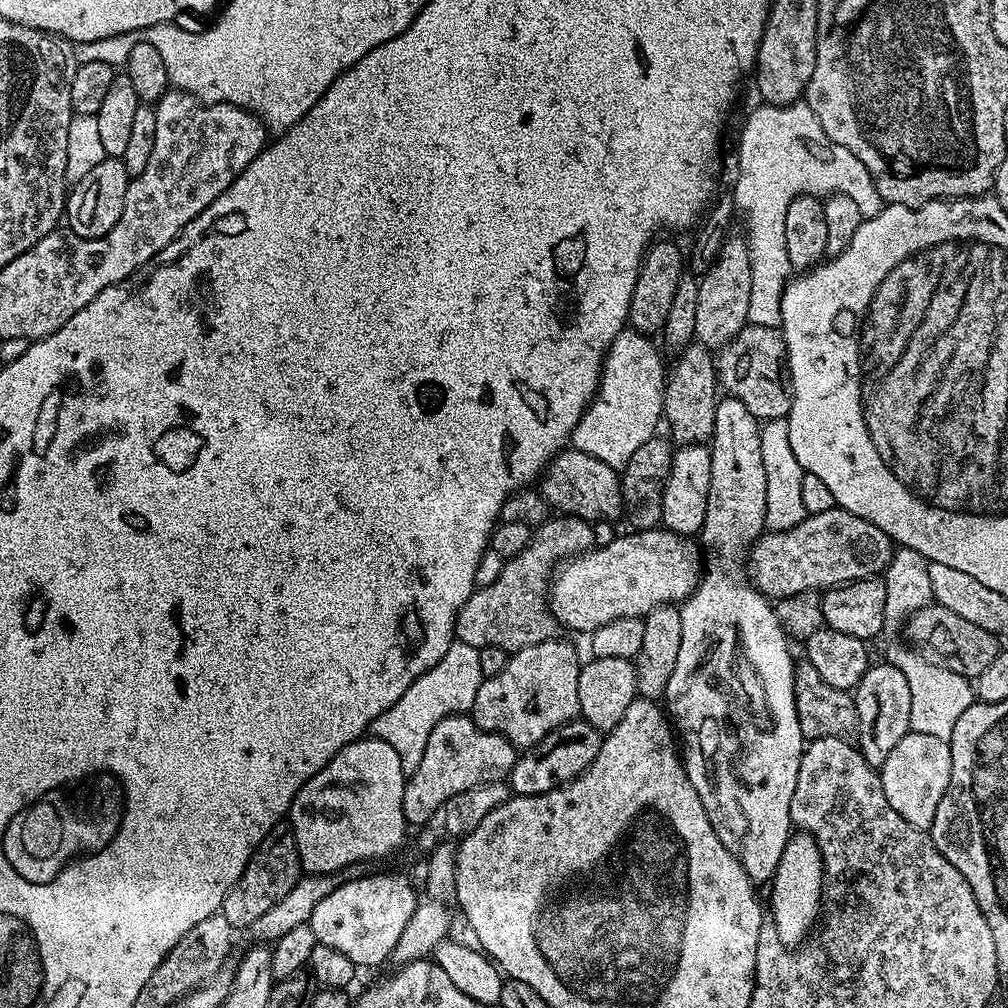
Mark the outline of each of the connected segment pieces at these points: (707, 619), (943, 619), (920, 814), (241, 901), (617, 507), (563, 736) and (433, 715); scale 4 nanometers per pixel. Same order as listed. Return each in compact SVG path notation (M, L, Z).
M725 395L717 403L714 414L714 434L710 441L710 494L706 502L706 518L698 533L699 543L706 553L706 571L700 577L700 583L689 594L688 599L679 605L682 618L682 647L678 650L678 662L674 665L674 674L670 674L670 682L666 682L663 699L666 703L666 712L674 725L675 731L682 737L682 760L688 770L688 777L698 790L698 798L702 798L702 806L718 834L722 838L722 846L738 858L742 870L751 878L753 885L767 885L772 875L778 870L778 862L782 858L782 850L786 850L786 842L794 825L790 818L790 798L794 798L794 782L798 782L798 766L806 747L802 734L802 726L798 726L798 710L796 709L796 665L792 660L790 637L782 630L776 617L775 607L770 603L769 597L758 591L752 583L746 561L753 544L764 535L766 529L766 466L762 466L762 438L760 430L762 424L757 420L746 406L735 396Z
M935 602L914 613L907 622L907 632L913 640L909 641L917 649L931 654L954 674L969 678L980 676L982 670L986 670L986 666L990 666L990 662L994 662L1002 650L1000 637L990 634L990 630L982 630L982 626L974 626L974 622L966 622L966 618L954 614L954 610L946 610L946 606Z
M909 730L902 742L894 746L883 768L879 769L882 790L886 790L886 802L890 802L890 806L894 806L894 810L910 822L910 826L931 829L938 802L942 802L948 789L951 769L952 746L949 741Z
M291 827L273 828L272 832L266 834L266 838L262 838L262 842L254 850L246 870L242 870L242 878L238 878L236 885L226 894L222 909L226 922L230 922L233 930L251 929L252 924L258 922L262 914L266 914L266 910L282 902L282 898L286 898L286 894L294 890L301 875L300 855Z
M559 452L539 477L538 491L553 509L570 516L581 516L589 522L616 522L622 516L620 477L617 469L606 466L606 462L598 462L598 458L590 458L590 454L585 452Z
M582 718L571 720L568 724L558 726L542 742L533 748L523 749L517 755L512 773L507 778L511 791L518 796L537 796L550 790L569 784L576 776L581 776L598 758L598 750L602 746L604 736L597 728L590 726Z
M456 640L450 650L442 654L442 662L438 662L438 666L426 670L426 674L417 678L410 690L406 690L406 694L402 694L402 698L398 698L398 702L390 706L390 710L378 714L378 718L372 720L371 735L377 740L387 742L398 753L405 774L418 770L422 754L426 754L430 730L434 730L434 726L438 726L442 718L471 713L474 698L478 698L478 686L485 679L482 666L478 662L479 653L479 648L466 646L466 642Z

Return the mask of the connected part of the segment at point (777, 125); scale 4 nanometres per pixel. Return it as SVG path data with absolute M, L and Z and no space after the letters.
M806 102L787 104L779 108L773 104L761 103L748 116L744 129L740 132L740 161L736 164L736 185L732 188L732 196L744 215L744 228L750 254L750 310L748 323L780 327L780 299L790 279L790 269L786 258L786 206L799 196L819 196L827 198L841 192L846 198L858 205L858 210L867 218L877 216L882 207L878 194L878 186L874 186L874 178L870 178L870 170L858 162L846 146L838 146L822 130L818 118L814 118L814 110Z

